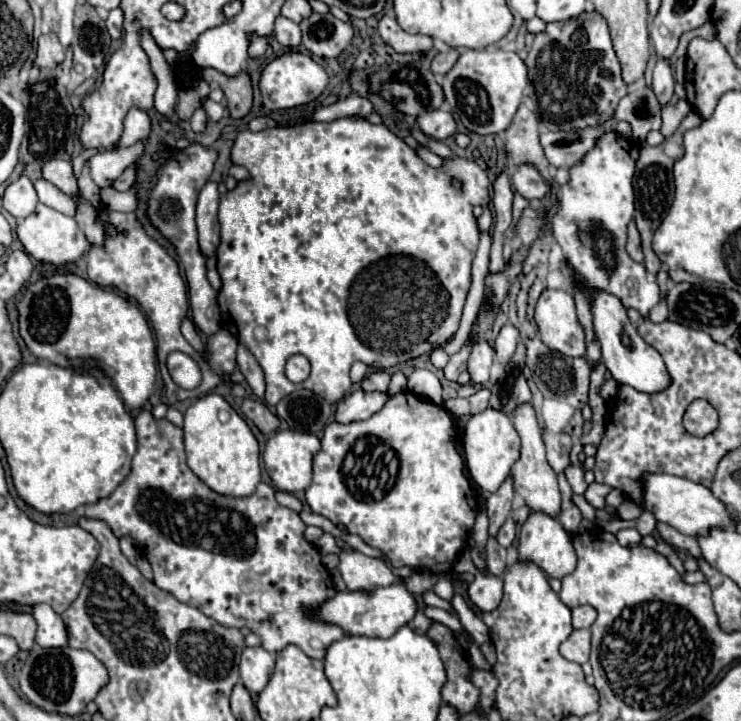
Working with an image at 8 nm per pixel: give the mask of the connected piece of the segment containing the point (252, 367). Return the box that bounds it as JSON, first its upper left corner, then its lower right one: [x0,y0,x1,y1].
[237,344,265,398]

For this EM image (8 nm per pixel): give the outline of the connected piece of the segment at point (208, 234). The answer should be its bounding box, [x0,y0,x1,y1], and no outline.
[197,182,219,256]

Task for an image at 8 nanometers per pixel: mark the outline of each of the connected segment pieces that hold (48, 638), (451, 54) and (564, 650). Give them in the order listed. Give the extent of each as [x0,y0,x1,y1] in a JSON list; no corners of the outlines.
[[33,604,67,648],[431,48,459,74],[561,630,591,664]]

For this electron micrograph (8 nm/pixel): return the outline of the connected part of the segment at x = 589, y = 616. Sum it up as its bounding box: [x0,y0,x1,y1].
[571,606,597,628]

